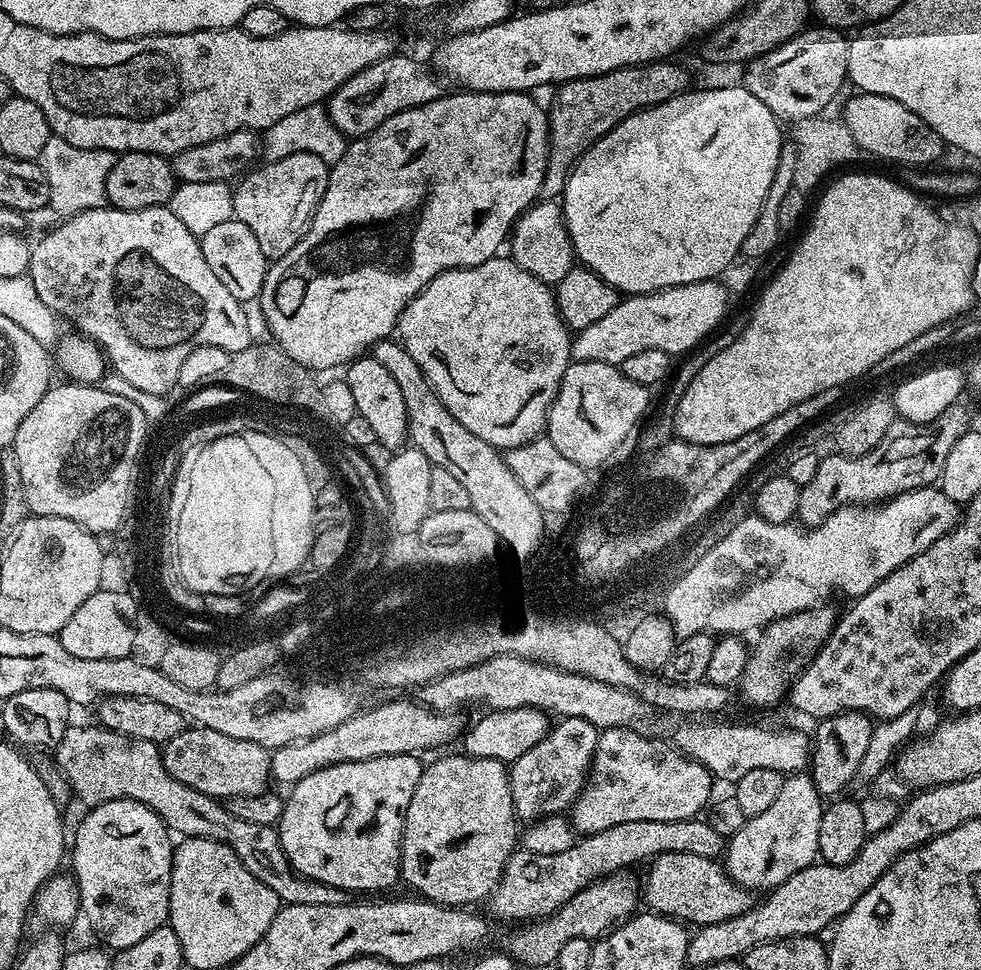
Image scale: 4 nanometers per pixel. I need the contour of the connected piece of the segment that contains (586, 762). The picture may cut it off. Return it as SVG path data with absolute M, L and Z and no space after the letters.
M565 716L556 723L551 725L548 735L538 746L530 746L522 758L511 761L508 781L512 787L512 805L521 821L535 822L563 813L584 791L590 775L600 732L589 720L573 716Z

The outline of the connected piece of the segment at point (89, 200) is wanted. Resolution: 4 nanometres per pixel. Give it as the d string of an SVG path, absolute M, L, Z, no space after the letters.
M52 136L40 155L40 163L50 185L49 207L60 216L85 212L87 209L101 208L107 201L105 179L116 164L117 155L100 148L71 146L61 136Z

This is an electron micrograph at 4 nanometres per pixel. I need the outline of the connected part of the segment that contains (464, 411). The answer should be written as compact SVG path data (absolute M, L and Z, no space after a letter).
M493 258L473 268L451 268L448 272L438 274L402 310L398 321L398 340L404 345L410 358L418 362L422 374L428 380L429 386L438 394L442 406L446 406L446 410L450 410L450 414L454 414L454 418L458 418L458 422L462 422L462 426L470 430L470 434L478 434L482 442L498 450L507 450L529 444L545 431L548 411L552 408L556 392L560 388L560 379L564 377L564 371L570 363L572 342L570 329L564 325L564 319L560 317L553 289L543 284L534 274L522 270L522 266L518 266L510 258L500 259Z

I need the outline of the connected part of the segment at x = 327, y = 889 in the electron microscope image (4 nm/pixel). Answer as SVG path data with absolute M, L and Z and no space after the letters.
M70 726L64 731L64 737L56 743L54 755L56 764L60 767L57 768L59 775L64 777L71 795L76 795L84 806L115 800L142 802L150 806L150 810L162 818L169 833L177 837L201 836L229 844L246 870L250 870L258 882L266 882L266 886L278 894L281 905L338 906L349 903L350 894L346 890L311 880L292 869L292 863L280 845L279 831L273 825L258 826L258 822L234 818L234 814L230 814L217 797L202 794L178 782L178 778L170 778L159 743L142 741L101 726Z

